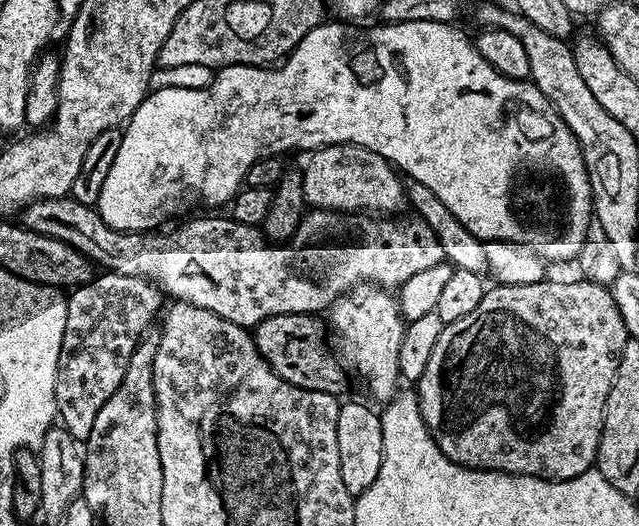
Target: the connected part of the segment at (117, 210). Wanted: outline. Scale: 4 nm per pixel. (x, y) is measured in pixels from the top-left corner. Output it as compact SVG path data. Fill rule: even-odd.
M325 21L318 27L312 29L310 33L299 44L296 44L293 51L277 64L278 71L273 71L273 66L234 66L223 67L211 78L209 84L204 87L158 87L151 90L147 94L146 99L132 114L130 114L128 122L122 131L122 140L120 141L120 149L116 153L116 161L112 161L112 169L108 169L108 177L104 177L104 187L100 189L100 197L96 204L98 216L106 222L113 231L133 231L135 233L150 233L161 225L165 219L170 219L182 206L194 207L197 203L207 203L210 207L218 207L229 204L234 196L238 194L240 188L246 182L246 174L248 169L252 169L252 165L256 165L256 161L268 159L271 157L281 156L281 151L306 151L305 153L313 153L319 147L327 147L333 143L355 143L364 149L372 149L376 153L380 153L380 157L384 157L389 161L403 176L420 181L424 185L428 185L428 189L432 189L432 193L436 193L436 197L440 197L440 201L444 201L444 205L450 210L462 224L469 229L478 239L483 241L497 241L500 243L518 243L521 247L526 247L529 251L535 251L540 258L547 264L550 263L566 263L569 259L574 259L582 251L582 246L586 243L586 234L589 233L590 227L592 231L592 216L594 213L594 194L590 188L590 178L586 172L586 162L582 156L580 145L576 141L576 137L572 133L572 129L568 129L568 125L558 115L558 111L544 97L544 93L540 93L540 89L535 87L533 83L526 79L509 79L501 75L492 65L488 65L488 61L484 61L484 57L480 57L475 40L470 39L464 32L454 23L437 23L436 21L404 21L403 23L382 23L378 27L370 27L365 31L362 25L351 25L346 21Z

